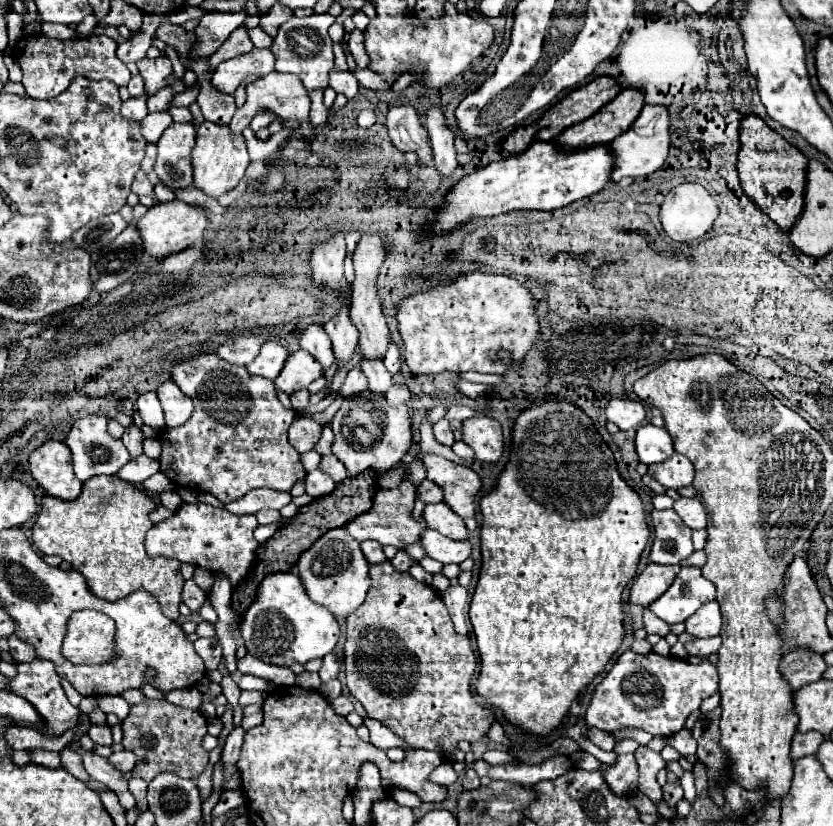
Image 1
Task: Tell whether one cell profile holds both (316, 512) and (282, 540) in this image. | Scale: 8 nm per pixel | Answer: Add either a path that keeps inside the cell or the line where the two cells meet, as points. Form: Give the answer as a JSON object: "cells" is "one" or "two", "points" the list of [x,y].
{"cells":"one","points":[[296,522]]}

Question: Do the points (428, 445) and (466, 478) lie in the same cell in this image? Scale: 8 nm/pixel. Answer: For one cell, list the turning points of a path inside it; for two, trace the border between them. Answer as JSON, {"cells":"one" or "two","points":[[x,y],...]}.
{"cells":"two","points":[[423,460],[425,455],[435,454],[442,455],[444,458],[450,459],[451,462],[456,462],[457,464],[466,464]]}

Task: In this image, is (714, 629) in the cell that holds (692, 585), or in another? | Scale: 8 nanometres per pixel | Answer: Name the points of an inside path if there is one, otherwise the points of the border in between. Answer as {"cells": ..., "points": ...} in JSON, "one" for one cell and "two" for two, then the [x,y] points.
{"cells":"two","points":[[684,623],[690,616],[693,616],[704,604],[706,604],[706,602],[711,602],[715,599]]}

